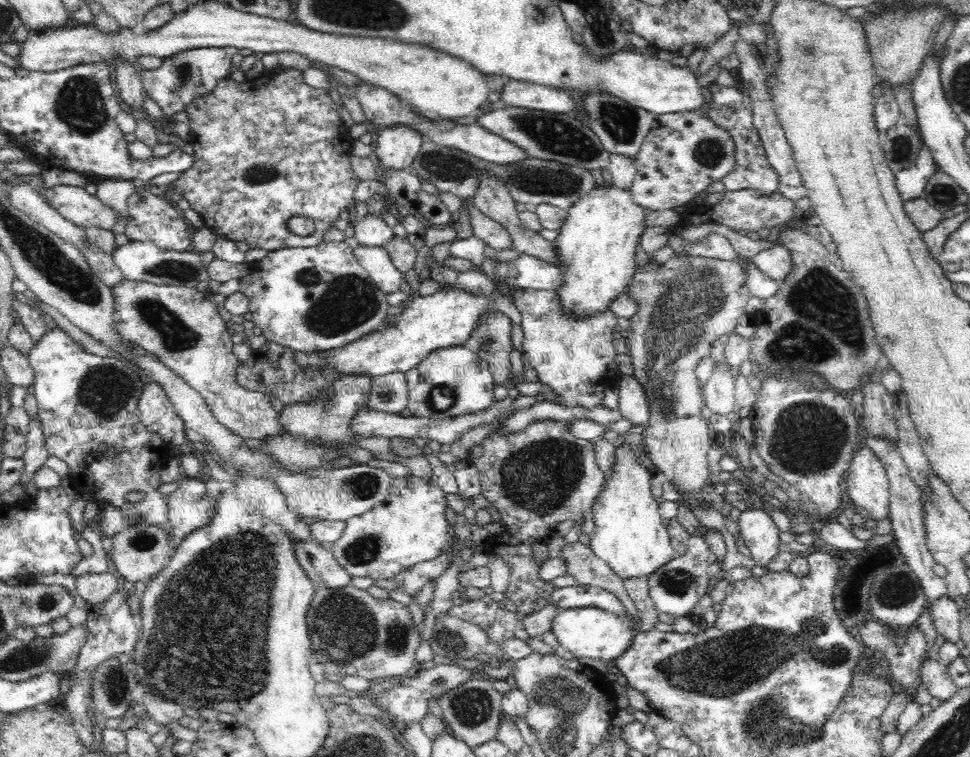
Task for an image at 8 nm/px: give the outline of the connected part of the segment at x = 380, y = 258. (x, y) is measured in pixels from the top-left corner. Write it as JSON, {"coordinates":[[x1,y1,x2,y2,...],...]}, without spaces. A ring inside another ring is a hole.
{"coordinates":[[358,244,353,249,353,255,368,271,370,278,380,291,386,295,400,291,403,273,394,266,388,251,383,246,368,248]]}

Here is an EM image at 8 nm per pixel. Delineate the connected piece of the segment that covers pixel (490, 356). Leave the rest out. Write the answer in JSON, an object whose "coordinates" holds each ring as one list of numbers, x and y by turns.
{"coordinates":[[490,307,487,313,481,314,480,322,470,333,468,340,461,344,472,349,488,363,494,382,498,386,510,384,510,352,514,350,510,339,512,324,506,314]]}

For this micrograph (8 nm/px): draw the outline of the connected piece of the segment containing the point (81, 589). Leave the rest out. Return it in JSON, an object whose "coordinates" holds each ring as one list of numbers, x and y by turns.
{"coordinates":[[113,570,105,574,82,574,75,584,78,594,94,606,106,602,114,592,122,589,122,579]]}

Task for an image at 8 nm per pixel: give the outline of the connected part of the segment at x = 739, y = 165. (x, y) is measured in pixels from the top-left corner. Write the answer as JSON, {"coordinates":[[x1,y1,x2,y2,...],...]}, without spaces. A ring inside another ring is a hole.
{"coordinates":[[712,83,706,88,708,102,703,107,706,118,714,121,714,124,718,124,720,128,727,130,736,146,734,170,723,176,720,182,724,184,726,191,757,190,760,194,770,196,778,190,779,178,776,171,768,163,766,149,764,149,759,132,753,124,752,100,746,92,741,92,739,89,734,88,734,86,719,86,716,83],[722,108,728,108,730,113,719,113]]}

